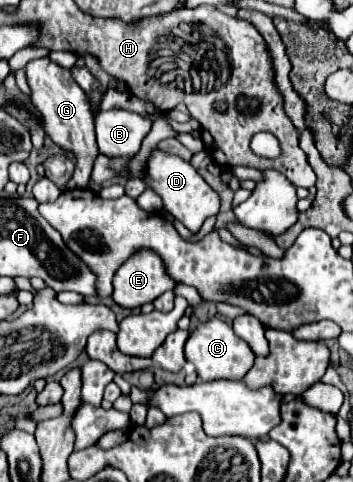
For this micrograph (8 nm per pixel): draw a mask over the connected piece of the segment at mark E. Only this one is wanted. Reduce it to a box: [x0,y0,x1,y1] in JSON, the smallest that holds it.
[112,249,174,309]

